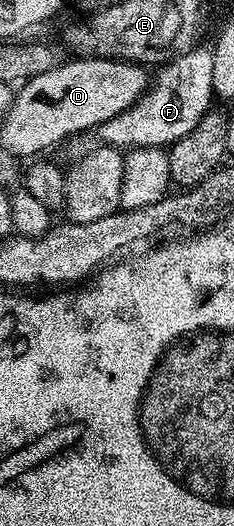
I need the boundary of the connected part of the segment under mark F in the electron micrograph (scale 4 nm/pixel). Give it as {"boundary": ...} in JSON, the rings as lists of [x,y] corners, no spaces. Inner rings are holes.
{"boundary":[[[196,44],[190,49],[184,49],[170,61],[158,66],[159,73],[150,78],[147,90],[134,101],[128,109],[121,111],[113,119],[97,126],[98,140],[102,144],[112,146],[120,151],[140,149],[141,147],[170,147],[174,141],[181,139],[193,131],[193,127],[203,118],[213,103],[213,51],[211,45]]]}

